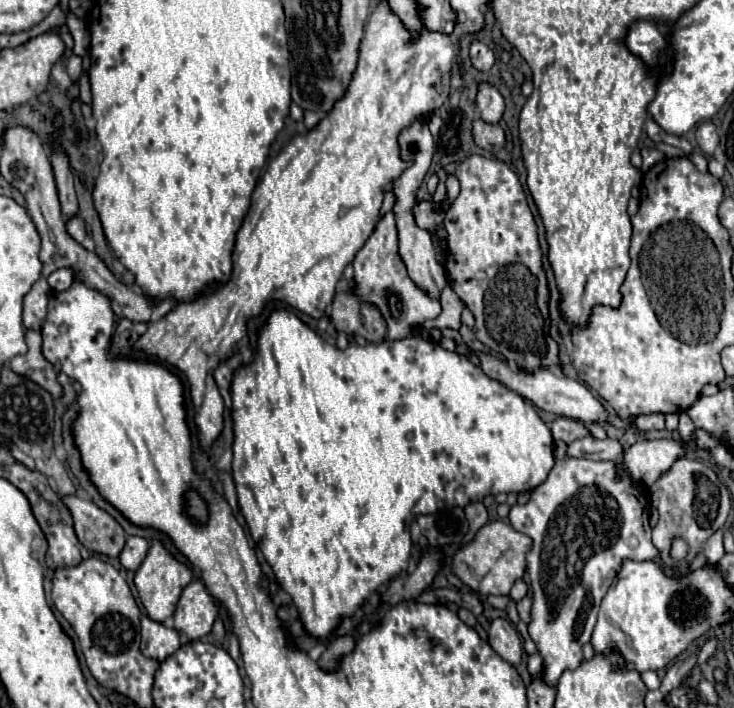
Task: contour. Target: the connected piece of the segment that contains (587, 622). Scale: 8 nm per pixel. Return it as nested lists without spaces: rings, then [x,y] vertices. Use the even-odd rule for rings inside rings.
[[[587,458],[557,460],[547,482],[531,490],[531,498],[523,506],[513,506],[509,512],[511,526],[533,540],[527,552],[527,570],[533,590],[533,610],[529,636],[539,648],[547,668],[545,682],[555,686],[563,670],[573,670],[583,662],[583,644],[591,640],[601,598],[611,586],[615,574],[621,570],[623,562],[629,560],[655,560],[659,550],[651,542],[649,526],[651,494],[643,486],[635,486],[627,472],[619,472],[617,462],[595,462]]]

